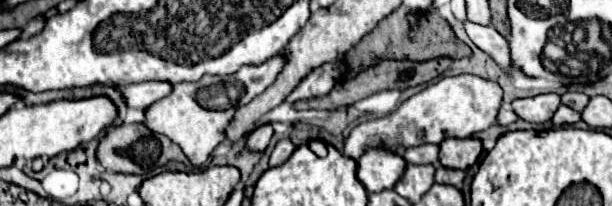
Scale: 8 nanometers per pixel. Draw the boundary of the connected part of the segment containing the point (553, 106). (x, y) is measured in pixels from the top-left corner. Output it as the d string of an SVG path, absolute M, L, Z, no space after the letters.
M554 93L512 101L512 109L516 111L516 115L524 121L530 121L530 123L550 121L554 117L558 105L560 105L560 97Z

